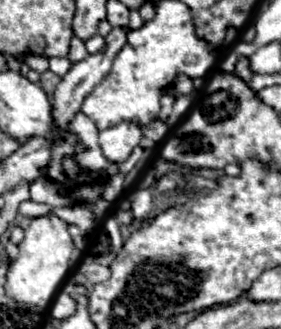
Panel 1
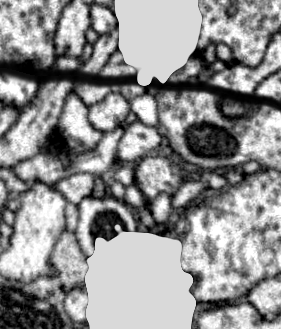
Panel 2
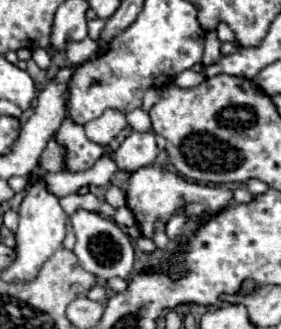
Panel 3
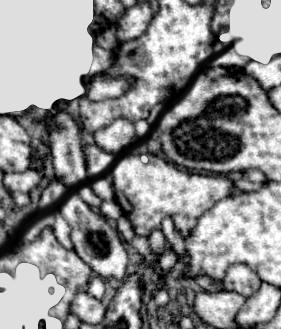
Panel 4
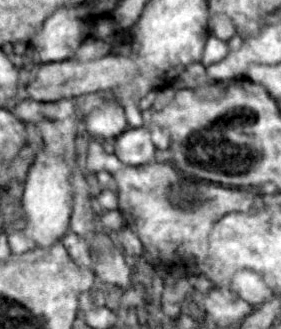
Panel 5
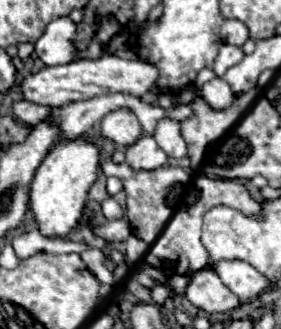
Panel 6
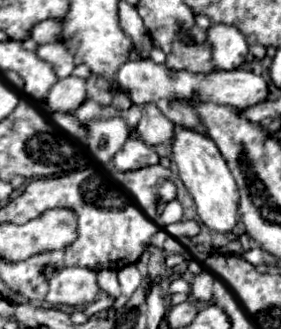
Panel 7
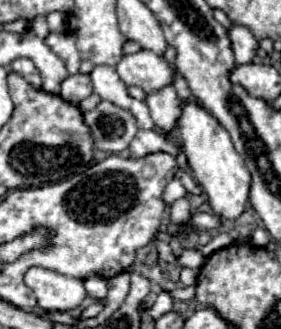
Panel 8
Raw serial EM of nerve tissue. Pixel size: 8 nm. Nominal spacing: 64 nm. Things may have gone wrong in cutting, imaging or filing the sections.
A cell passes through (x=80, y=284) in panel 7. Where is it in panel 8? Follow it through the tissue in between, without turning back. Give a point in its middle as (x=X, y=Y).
(x=54, y=293)

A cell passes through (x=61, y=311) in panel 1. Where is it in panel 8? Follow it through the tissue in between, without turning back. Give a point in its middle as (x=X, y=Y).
(x=167, y=326)

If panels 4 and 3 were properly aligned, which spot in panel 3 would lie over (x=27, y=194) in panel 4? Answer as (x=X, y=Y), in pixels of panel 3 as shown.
(x=15, y=178)

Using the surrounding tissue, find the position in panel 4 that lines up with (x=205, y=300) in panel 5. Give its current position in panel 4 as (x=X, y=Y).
(x=194, y=286)

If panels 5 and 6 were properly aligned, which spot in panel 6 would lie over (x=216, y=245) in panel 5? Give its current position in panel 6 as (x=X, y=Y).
(x=205, y=239)

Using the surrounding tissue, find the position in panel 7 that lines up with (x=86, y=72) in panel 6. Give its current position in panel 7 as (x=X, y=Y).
(x=186, y=80)

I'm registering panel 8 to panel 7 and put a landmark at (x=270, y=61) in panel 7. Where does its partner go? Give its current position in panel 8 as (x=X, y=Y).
(x=277, y=56)

